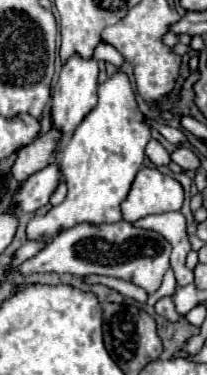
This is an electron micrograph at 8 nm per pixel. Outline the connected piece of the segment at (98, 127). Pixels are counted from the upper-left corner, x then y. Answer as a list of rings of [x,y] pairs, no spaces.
[[[115,73],[103,85],[99,85],[99,103],[97,107],[81,121],[75,129],[73,137],[65,143],[59,153],[59,169],[67,183],[67,197],[61,205],[51,207],[45,215],[35,215],[27,225],[27,239],[29,241],[45,241],[51,243],[55,235],[65,231],[67,227],[75,227],[79,223],[117,223],[123,221],[121,203],[126,198],[137,171],[143,167],[145,159],[145,145],[151,139],[149,127],[143,123],[143,113],[137,109],[135,95],[131,83],[125,73]]]

